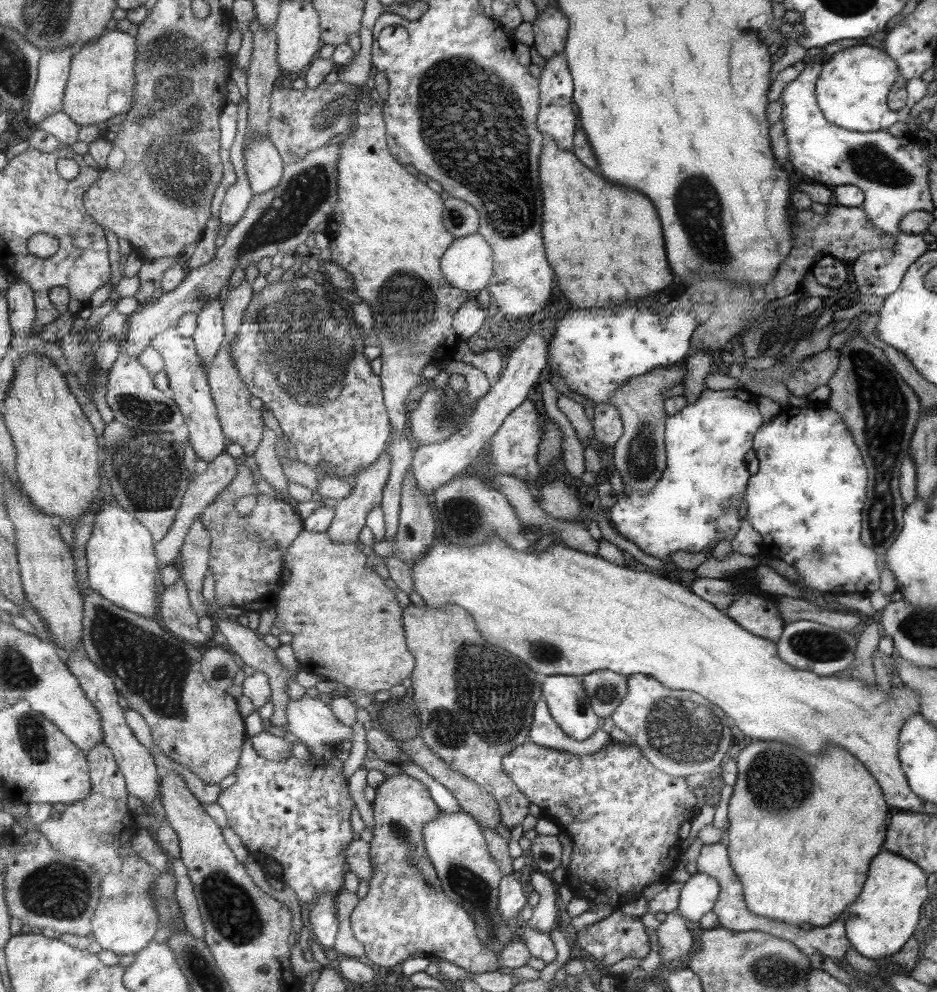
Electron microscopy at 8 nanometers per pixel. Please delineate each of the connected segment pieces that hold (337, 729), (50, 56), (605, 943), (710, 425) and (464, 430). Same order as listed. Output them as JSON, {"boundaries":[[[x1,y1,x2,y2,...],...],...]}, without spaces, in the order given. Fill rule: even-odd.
{"boundaries":[[[310,694,297,700,289,698,285,729,307,748,323,744,337,748,344,739,350,740,353,732,336,718,328,704]],[[71,46,42,54,38,84,28,109,33,124,63,111,72,59,76,54]],[[613,910,605,918,588,925,581,931,577,931,573,938,606,971,613,972,615,963,625,957,633,957,639,960,645,958,649,952,649,938,645,933,645,926,641,923,640,917,629,916,619,910]],[[742,387,719,391,706,389,696,402,668,416,664,422,667,468,647,494,640,494,639,490,633,490,633,486,623,486,622,494,617,495,615,504,609,510,608,520,617,533,630,540,645,554,664,562,671,562,670,554,677,550,703,552,701,548,711,540,716,543,716,548,720,541,733,541,739,520,738,506,733,500,744,493,750,477,743,456,751,448,752,438,763,424,755,400,756,397],[725,502,731,502,727,511,724,510]],[[536,332,527,334,524,340,506,358,505,369,499,372,498,380,492,389,477,400,475,409,465,418,465,424,453,436,445,441,419,445,412,453,410,464,413,481,417,489,425,496,449,481,449,479,466,472,471,460,479,454,483,444,492,437,500,427,503,418,530,398,531,390,543,376,547,360,547,342]]]}

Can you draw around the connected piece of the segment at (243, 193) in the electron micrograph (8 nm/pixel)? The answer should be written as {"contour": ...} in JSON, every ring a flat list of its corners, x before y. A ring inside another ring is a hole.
{"contour":[[239,178,227,187,218,212,218,220,224,230,241,220,252,195,251,184,245,178]]}

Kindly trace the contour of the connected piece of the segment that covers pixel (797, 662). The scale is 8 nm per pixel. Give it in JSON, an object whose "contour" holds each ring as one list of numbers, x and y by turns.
{"contour":[[809,620,786,624,784,633,776,642,777,656,797,670,809,670,817,676,829,676,839,670,849,670,857,644,857,639,843,630,835,630]]}

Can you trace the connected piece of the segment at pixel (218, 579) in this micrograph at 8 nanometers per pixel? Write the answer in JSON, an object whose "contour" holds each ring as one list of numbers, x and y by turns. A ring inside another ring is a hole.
{"contour":[[245,464,236,466,236,476,229,482,225,489,215,497,203,510,201,524,207,530,210,538,208,568,213,574,214,597,217,606,225,609,245,609,256,613,267,609,274,609,276,604,276,594,279,592,284,581,281,578,282,558,285,551,292,545,292,542,300,535,301,520,297,518,297,512,291,505,278,500,278,496,258,494,255,484,251,480,251,473],[254,494,256,505,247,515,239,515,235,512,233,504,237,498]]}

